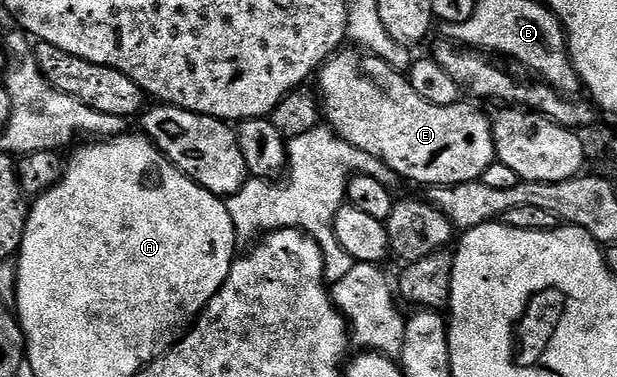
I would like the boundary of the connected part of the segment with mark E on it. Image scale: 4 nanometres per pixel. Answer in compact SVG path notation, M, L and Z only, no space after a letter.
M346 47L334 54L316 74L317 92L320 94L320 100L324 110L325 120L328 122L329 128L333 129L338 136L343 137L348 143L352 143L352 147L356 147L360 151L364 151L368 155L372 155L376 159L383 161L392 172L398 174L403 182L415 181L418 185L426 185L425 187L433 187L436 185L459 185L460 183L468 183L469 181L479 180L484 171L488 171L490 165L495 164L494 155L494 132L490 126L491 118L485 117L478 109L473 109L470 105L459 103L449 105L448 107L436 107L436 103L428 103L428 99L420 99L420 95L416 95L416 91L412 91L412 83L409 76L405 72L393 69L388 63L384 63L384 59L372 57L369 53L357 48Z

